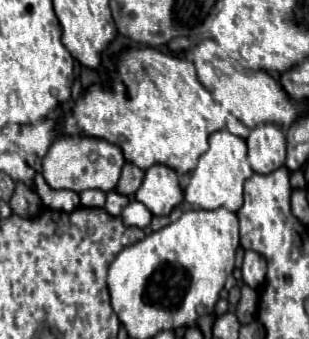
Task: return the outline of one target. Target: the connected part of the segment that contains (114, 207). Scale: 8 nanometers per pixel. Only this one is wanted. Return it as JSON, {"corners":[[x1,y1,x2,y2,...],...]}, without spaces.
{"corners":[[115,189,107,193,107,203,105,203,105,209,111,213,111,215,121,215,121,211,125,209,125,205,129,203,129,197,127,195,121,195,117,193]]}

